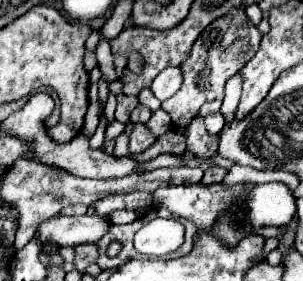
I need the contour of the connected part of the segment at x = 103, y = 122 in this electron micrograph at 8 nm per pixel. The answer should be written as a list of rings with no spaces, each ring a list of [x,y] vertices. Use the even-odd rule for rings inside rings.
[[[103,113],[100,116],[99,125],[98,125],[94,135],[89,140],[91,149],[96,150],[102,146],[103,140],[104,140],[104,132],[105,132],[105,128],[106,128],[107,124],[108,124],[107,117]]]

